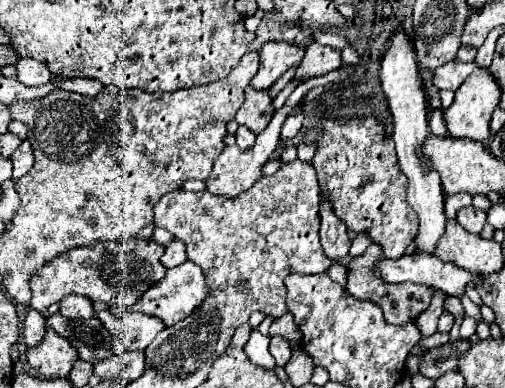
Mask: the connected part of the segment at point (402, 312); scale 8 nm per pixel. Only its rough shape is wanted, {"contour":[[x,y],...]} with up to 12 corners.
{"contour":[[372,243],[348,267],[348,293],[404,325],[430,305],[432,287],[384,283]]}

